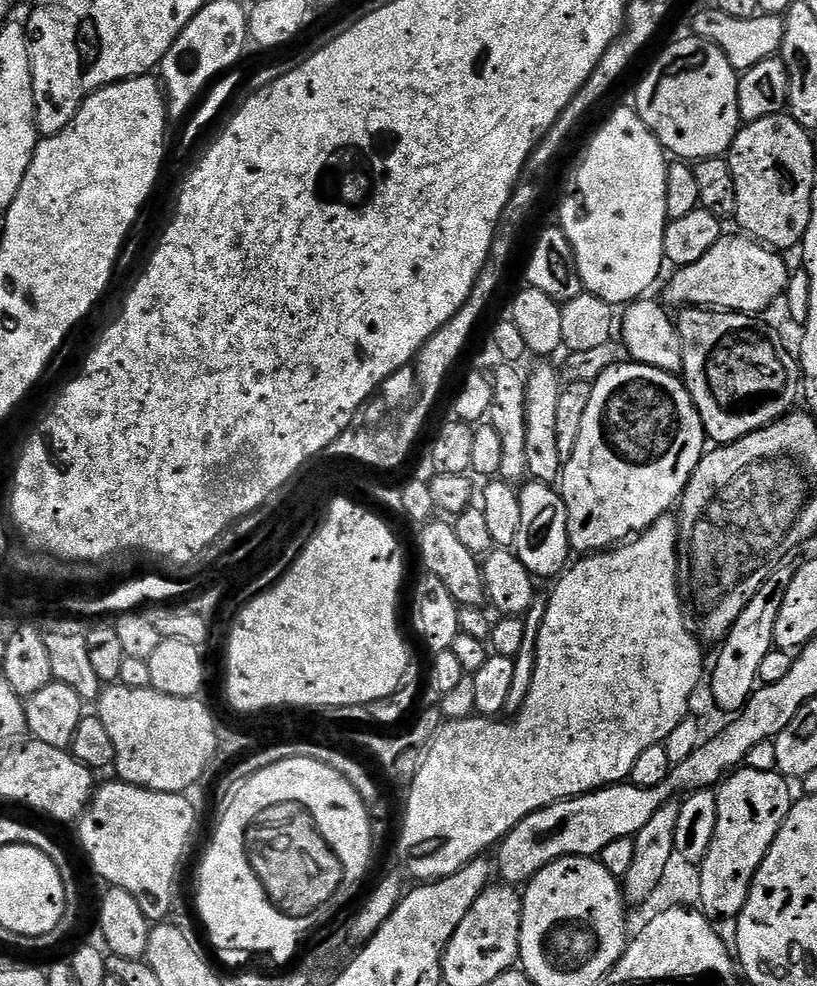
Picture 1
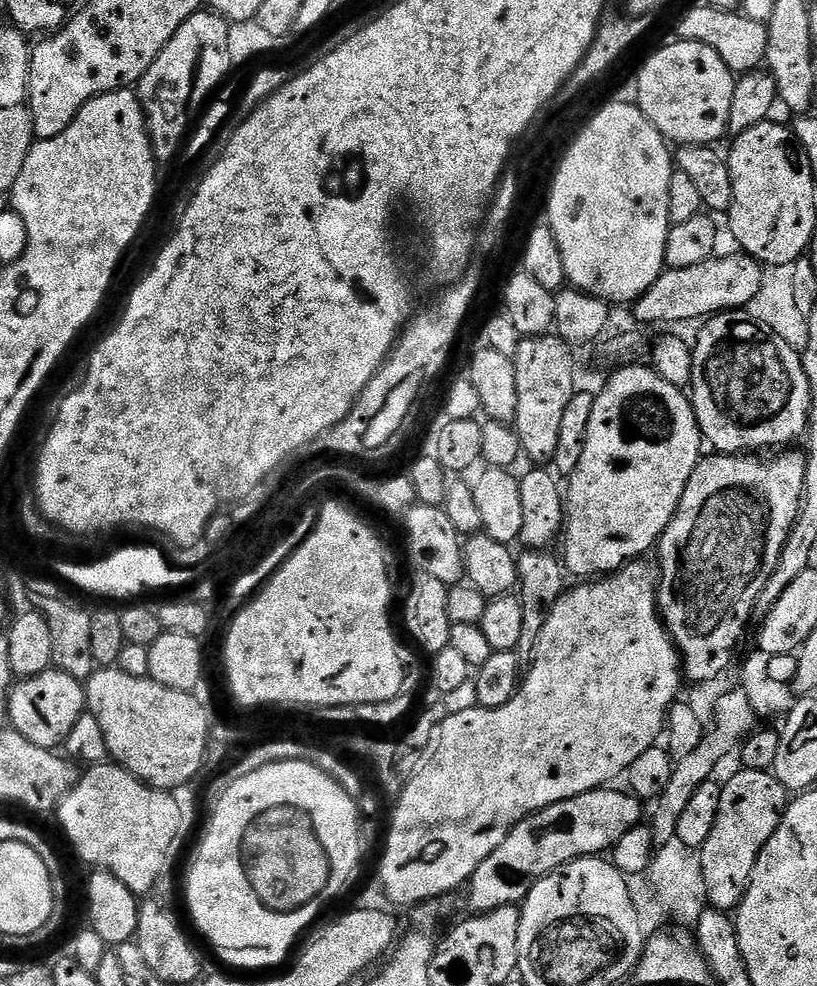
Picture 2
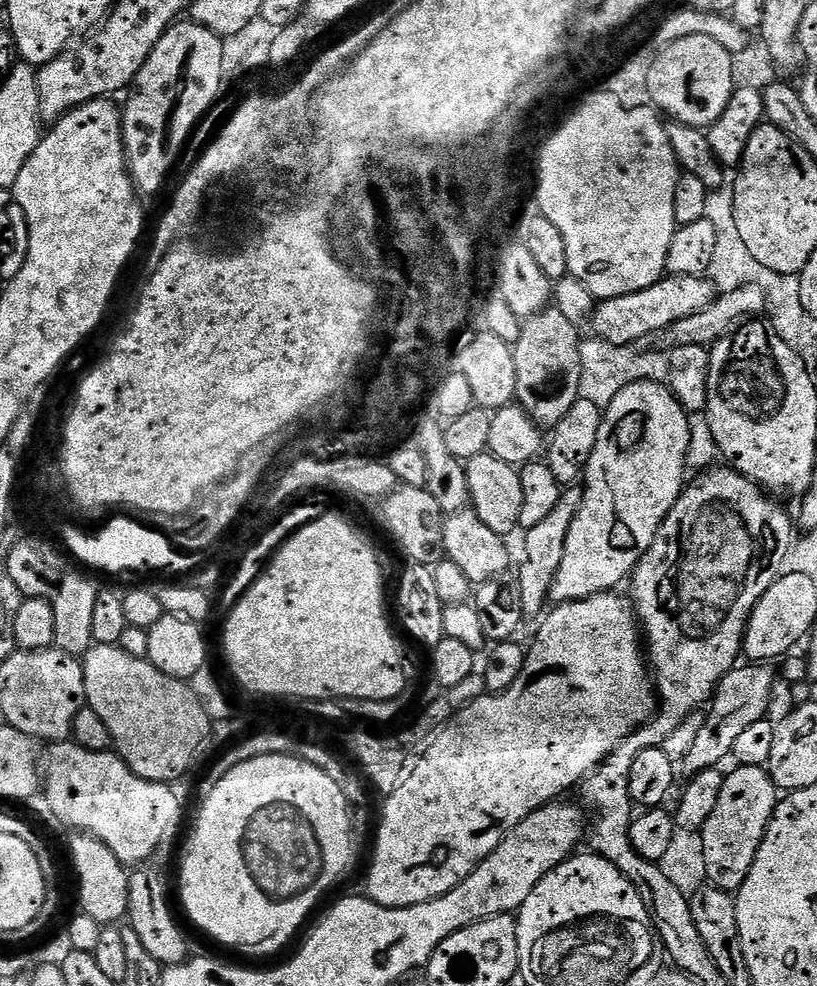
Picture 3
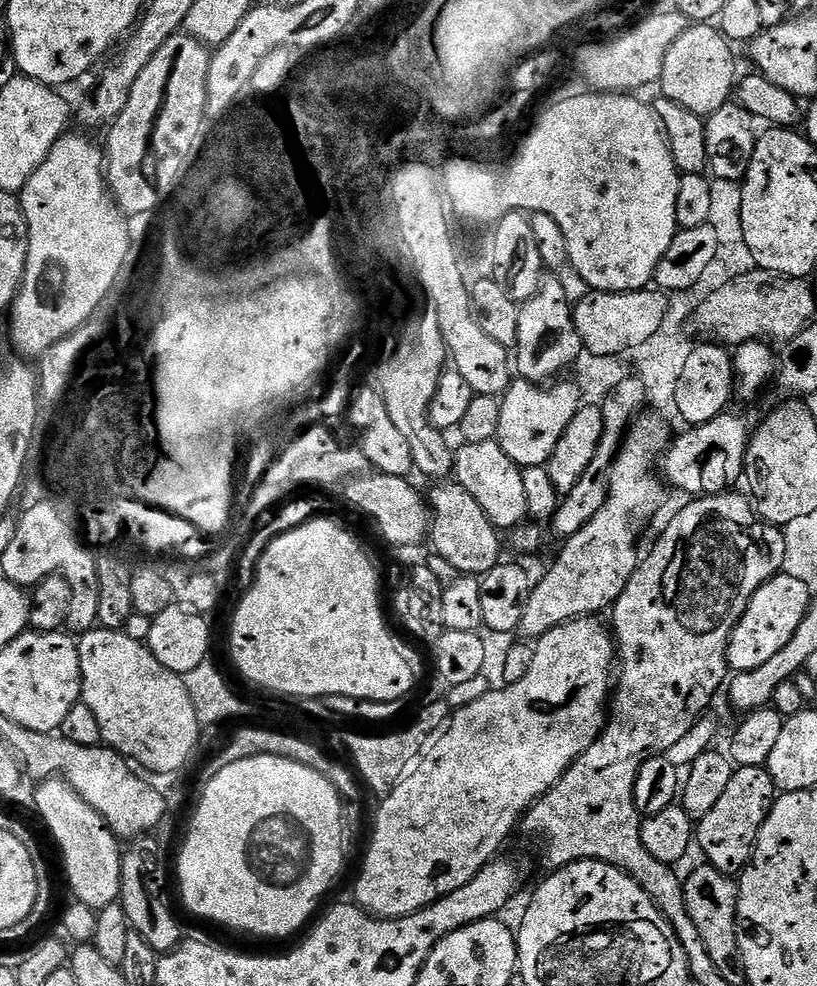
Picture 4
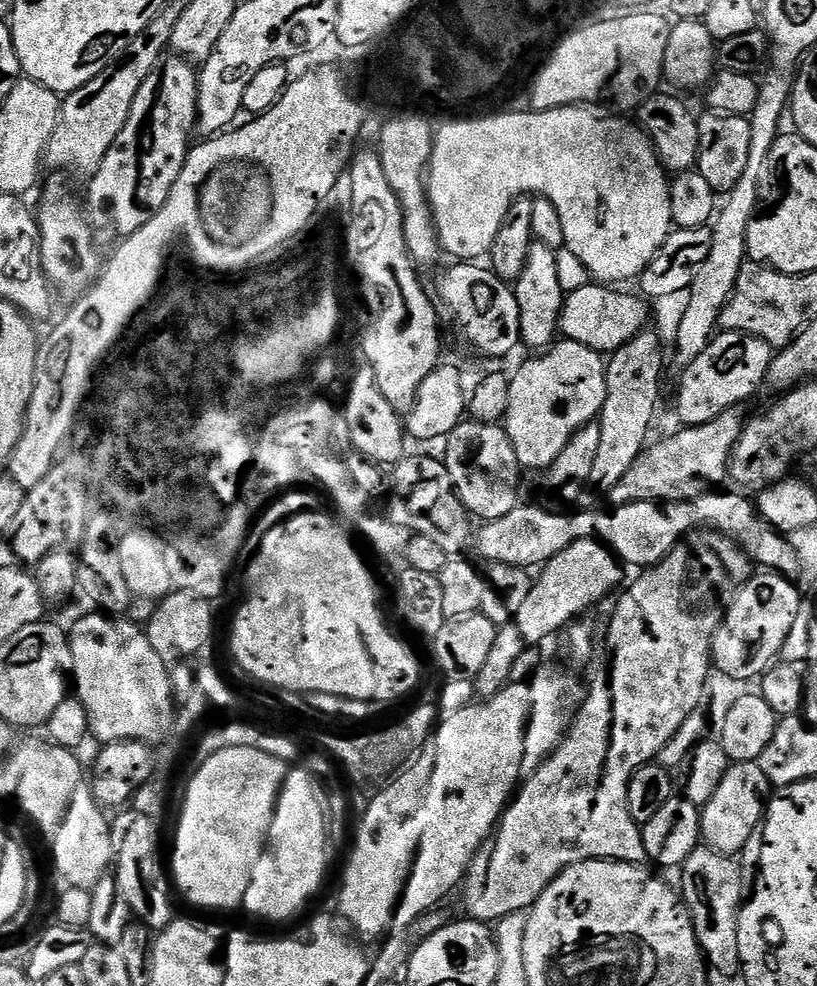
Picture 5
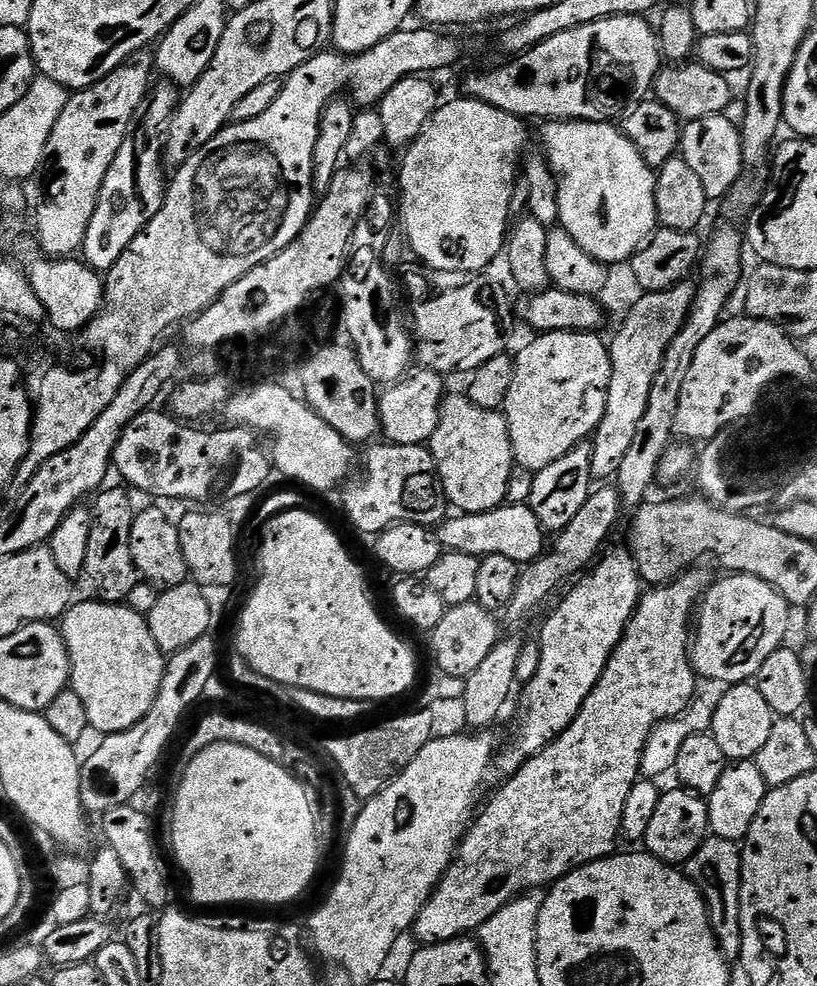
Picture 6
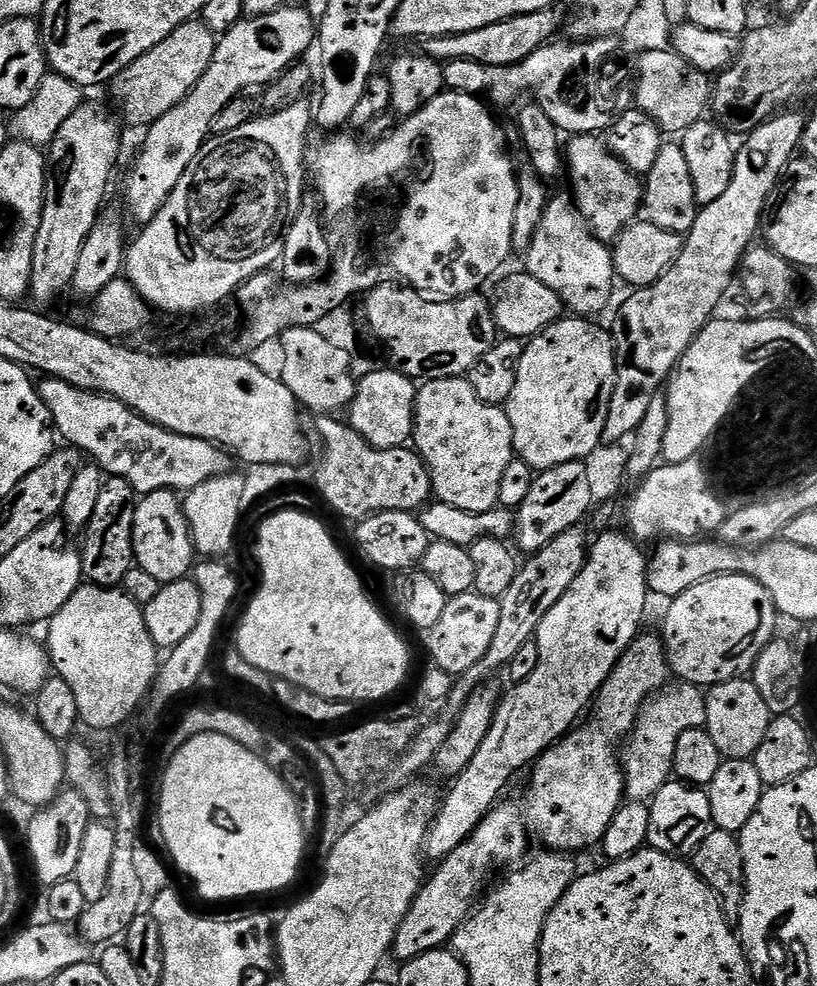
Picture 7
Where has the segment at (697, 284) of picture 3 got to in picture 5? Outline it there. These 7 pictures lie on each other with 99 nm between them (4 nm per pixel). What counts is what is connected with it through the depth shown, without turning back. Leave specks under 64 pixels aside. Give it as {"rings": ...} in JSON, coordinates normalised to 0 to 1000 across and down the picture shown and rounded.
{"rings":[[[722,286],[712,290],[712,294],[694,297],[685,319],[684,340],[690,345],[701,345],[736,359],[755,357],[761,350],[789,336],[796,329],[794,305],[782,299],[772,300],[769,296],[759,295],[764,294]]]}

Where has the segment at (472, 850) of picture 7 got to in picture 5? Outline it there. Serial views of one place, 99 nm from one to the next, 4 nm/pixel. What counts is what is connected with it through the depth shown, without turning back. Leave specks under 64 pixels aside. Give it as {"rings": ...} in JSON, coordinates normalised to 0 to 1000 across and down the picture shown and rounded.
{"rings":[[[848,538],[832,551],[825,554],[825,558],[820,558],[820,562],[810,570],[802,572],[798,576],[787,577],[780,583],[783,585],[769,597],[765,595],[758,601],[758,604],[760,603],[759,610],[755,611],[754,618],[749,621],[749,630],[744,633],[744,662],[739,665],[739,674],[731,680],[729,687],[721,694],[717,694],[715,713],[710,715],[695,745],[692,746],[684,759],[676,764],[674,768],[667,771],[650,787],[645,788],[643,794],[636,796],[634,806],[618,819],[617,825],[612,827],[612,835],[607,837],[607,843],[602,845],[595,862],[584,864],[576,878],[573,879],[573,885],[568,888],[565,900],[561,905],[563,917],[568,920],[567,928],[572,932],[589,935],[611,935],[614,931],[619,931],[630,925],[645,926],[651,918],[656,916],[657,911],[668,903],[668,899],[673,899],[673,895],[678,895],[678,890],[683,890],[685,885],[692,884],[698,878],[711,876],[718,872],[755,872],[756,874],[782,876],[785,878],[794,875],[785,837],[778,836],[771,826],[769,798],[780,781],[799,774],[807,768],[808,762],[820,753],[820,748],[825,748],[825,744],[830,744],[830,740],[835,740],[835,734],[840,732],[840,728],[845,728],[845,724],[849,724],[858,717],[857,713],[862,710],[862,697],[867,694],[867,681],[870,683],[874,677],[871,672],[871,648],[879,639],[879,635],[886,630],[886,625],[879,625],[879,617],[864,617],[864,623],[862,621],[859,623],[857,621],[845,621],[842,619],[842,611],[840,611],[840,606],[845,604],[842,602],[842,592],[837,592],[837,596],[835,596],[835,590],[830,592],[830,584],[818,586],[815,580],[818,580],[818,572],[823,572],[825,580],[837,580],[837,578],[830,578],[830,574],[832,576],[840,574],[840,582],[854,582],[852,580],[854,574],[847,574],[847,572],[857,564],[864,564],[864,562],[869,562],[869,564],[874,564],[879,568],[879,576],[881,578],[876,578],[876,586],[884,588],[884,592],[886,592],[886,594],[884,592],[879,594],[884,598],[879,602],[887,610],[900,601],[901,597],[907,596],[914,588],[919,588],[923,583],[920,569],[911,563],[908,557],[895,546],[870,538]]]}

